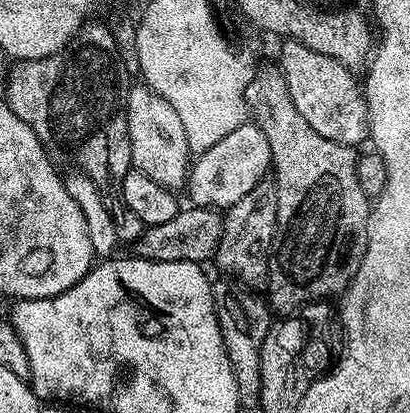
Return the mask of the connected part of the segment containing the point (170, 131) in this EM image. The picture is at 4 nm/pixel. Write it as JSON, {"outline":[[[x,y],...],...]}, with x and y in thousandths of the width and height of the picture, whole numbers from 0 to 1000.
{"outline":[[[356,203],[310,218],[310,305],[320,358],[320,407],[332,419],[363,424],[373,443],[415,460],[444,460],[456,443],[456,421],[471,397],[471,373],[451,337],[451,308],[422,259],[393,230],[383,230]]]}

